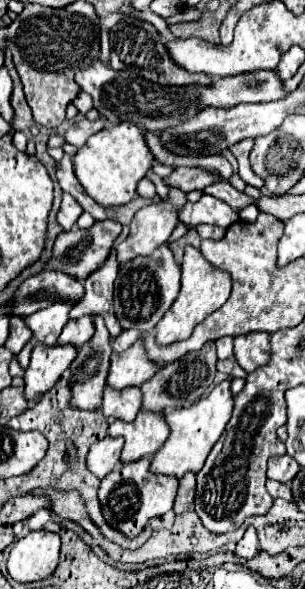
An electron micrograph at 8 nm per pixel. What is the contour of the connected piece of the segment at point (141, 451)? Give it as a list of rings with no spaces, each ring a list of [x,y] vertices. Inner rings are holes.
[[[140,410],[132,422],[112,420],[108,428],[110,436],[124,436],[122,462],[134,462],[140,458],[154,456],[158,448],[168,440],[170,430],[166,426],[164,412]]]

